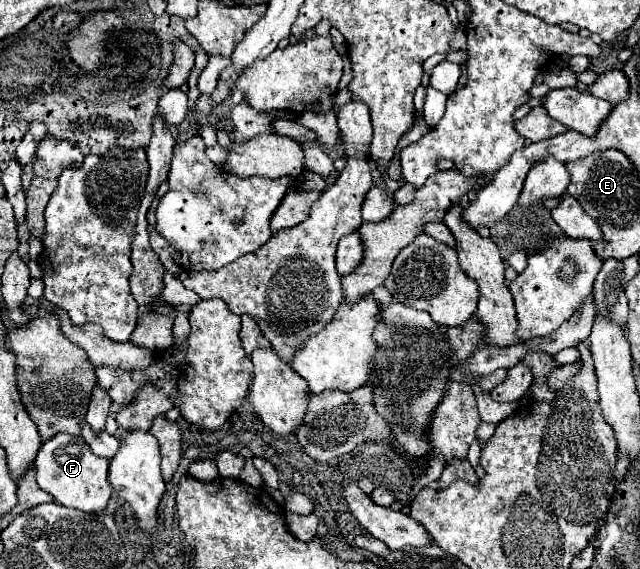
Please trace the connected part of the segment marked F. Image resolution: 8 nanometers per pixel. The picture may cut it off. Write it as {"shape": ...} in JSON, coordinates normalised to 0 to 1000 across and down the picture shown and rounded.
{"shape":[[[89,761],[73,779],[67,779],[58,796],[55,807],[58,852],[98,891],[155,902],[164,895],[173,873],[173,852],[167,845],[167,817],[170,810],[164,803],[145,800],[145,793],[139,793],[139,782],[127,768]]]}

